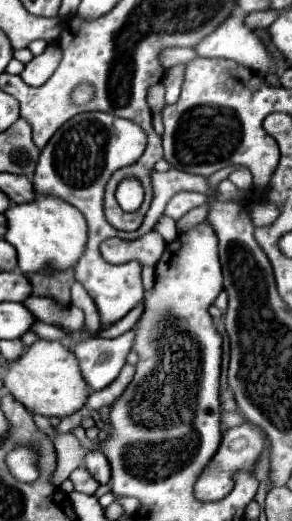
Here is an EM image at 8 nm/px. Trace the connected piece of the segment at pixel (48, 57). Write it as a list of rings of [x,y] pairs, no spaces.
[[[48,45],[48,49],[42,55],[34,57],[24,67],[24,71],[20,73],[20,77],[28,85],[32,85],[32,87],[40,87],[40,85],[44,85],[52,77],[52,73],[60,65],[60,61],[62,61],[62,49],[58,45]]]

